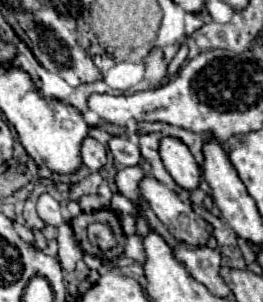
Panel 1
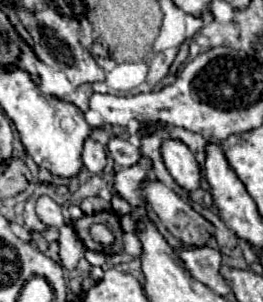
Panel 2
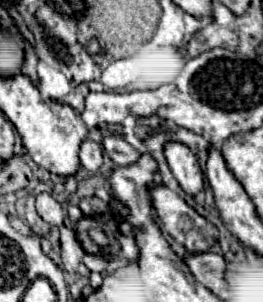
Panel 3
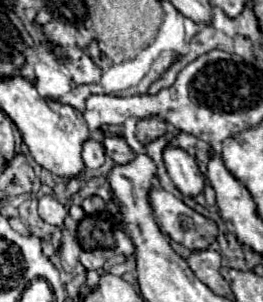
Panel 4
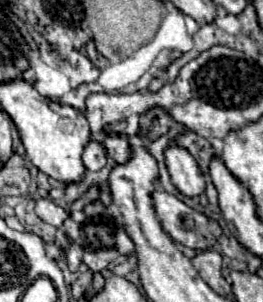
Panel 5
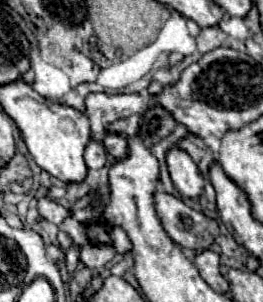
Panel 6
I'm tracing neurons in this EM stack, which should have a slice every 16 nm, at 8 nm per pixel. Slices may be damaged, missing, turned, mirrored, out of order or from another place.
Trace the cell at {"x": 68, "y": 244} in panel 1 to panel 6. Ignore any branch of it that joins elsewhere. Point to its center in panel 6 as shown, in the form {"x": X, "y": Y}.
{"x": 73, "y": 255}

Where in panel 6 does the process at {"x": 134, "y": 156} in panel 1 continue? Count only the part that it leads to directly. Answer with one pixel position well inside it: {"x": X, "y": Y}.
{"x": 116, "y": 144}

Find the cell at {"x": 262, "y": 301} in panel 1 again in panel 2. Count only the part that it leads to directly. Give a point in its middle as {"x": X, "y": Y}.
{"x": 252, "y": 290}

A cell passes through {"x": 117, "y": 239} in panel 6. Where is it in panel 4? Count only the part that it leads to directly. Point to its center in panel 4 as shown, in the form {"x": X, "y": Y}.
{"x": 125, "y": 247}

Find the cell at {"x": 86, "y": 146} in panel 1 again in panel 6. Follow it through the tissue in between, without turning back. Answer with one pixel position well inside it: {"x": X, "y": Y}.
{"x": 95, "y": 155}

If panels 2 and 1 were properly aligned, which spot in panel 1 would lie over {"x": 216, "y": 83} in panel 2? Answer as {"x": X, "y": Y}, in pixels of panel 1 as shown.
{"x": 215, "y": 84}

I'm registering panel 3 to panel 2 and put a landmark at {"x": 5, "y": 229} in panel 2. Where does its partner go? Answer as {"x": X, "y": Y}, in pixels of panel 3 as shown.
{"x": 7, "y": 226}

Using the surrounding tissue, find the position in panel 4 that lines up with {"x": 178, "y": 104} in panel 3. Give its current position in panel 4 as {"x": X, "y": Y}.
{"x": 176, "y": 108}

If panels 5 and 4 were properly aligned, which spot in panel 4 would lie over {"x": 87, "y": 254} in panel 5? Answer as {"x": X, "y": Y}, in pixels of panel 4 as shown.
{"x": 83, "y": 253}

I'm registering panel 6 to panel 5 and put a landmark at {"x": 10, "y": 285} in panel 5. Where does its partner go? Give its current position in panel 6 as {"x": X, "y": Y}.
{"x": 8, "y": 285}

